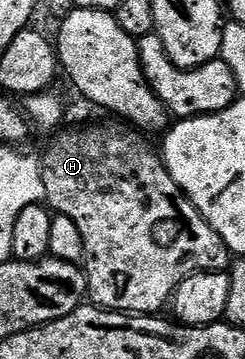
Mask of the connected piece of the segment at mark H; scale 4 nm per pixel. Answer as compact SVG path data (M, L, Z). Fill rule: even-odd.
M79 126L76 130L61 131L62 129L60 129L54 135L56 138L52 140L51 147L41 154L45 202L55 214L69 216L69 220L73 220L77 224L77 229L81 231L81 240L85 244L85 273L90 301L105 310L118 310L140 316L155 316L162 311L159 310L162 306L166 307L170 303L171 299L175 297L176 288L189 276L226 271L229 266L229 251L218 232L203 219L198 208L188 200L182 188L175 183L173 176L167 171L162 157L157 153L156 147L154 150L145 139L138 138L138 136L143 136L136 133L134 129L119 126Z

